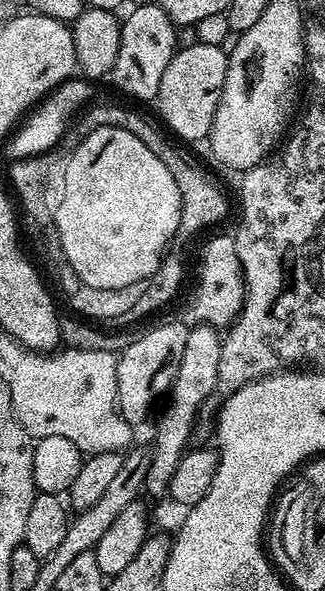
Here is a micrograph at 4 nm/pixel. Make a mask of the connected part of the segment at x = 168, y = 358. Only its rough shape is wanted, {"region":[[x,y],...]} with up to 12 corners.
{"region":[[182,320],[140,332],[117,357],[120,413],[147,413],[181,367]]}

